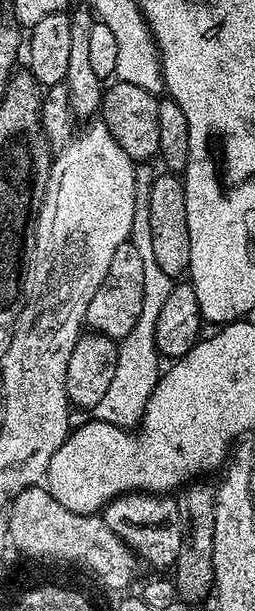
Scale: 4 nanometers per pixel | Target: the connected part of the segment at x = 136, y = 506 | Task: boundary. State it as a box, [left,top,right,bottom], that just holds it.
[103,492,187,569]

